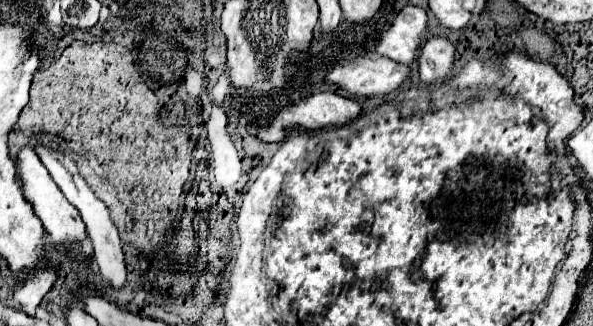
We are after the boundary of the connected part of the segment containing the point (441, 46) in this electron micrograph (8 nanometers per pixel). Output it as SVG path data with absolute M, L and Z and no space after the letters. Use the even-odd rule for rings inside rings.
M429 37L419 49L419 77L423 83L433 83L449 77L453 65L455 47L451 41L441 37Z

